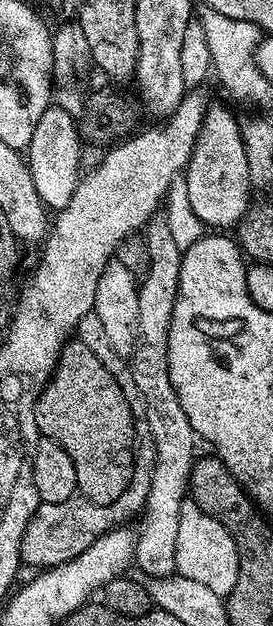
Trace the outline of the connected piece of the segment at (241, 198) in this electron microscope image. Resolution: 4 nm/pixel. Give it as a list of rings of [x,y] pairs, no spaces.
[[[217,104],[210,105],[201,121],[197,143],[183,171],[183,181],[191,208],[205,228],[236,227],[251,210],[249,165],[242,131],[242,123],[233,119],[232,112]]]

